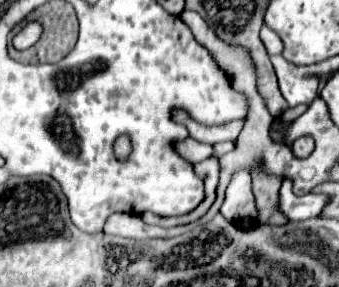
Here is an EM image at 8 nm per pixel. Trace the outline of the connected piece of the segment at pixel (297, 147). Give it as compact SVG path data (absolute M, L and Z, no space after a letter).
M302 136L302 138L298 138L298 140L292 142L292 152L294 152L294 156L298 156L298 158L310 156L312 150L314 150L314 140L312 140L310 136Z

